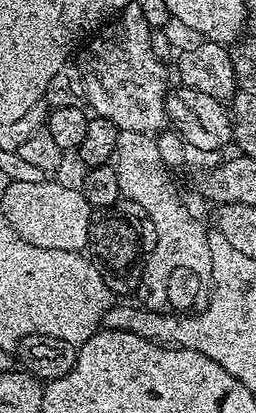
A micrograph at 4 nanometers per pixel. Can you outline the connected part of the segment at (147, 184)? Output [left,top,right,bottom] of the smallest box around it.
[115,131,211,312]

